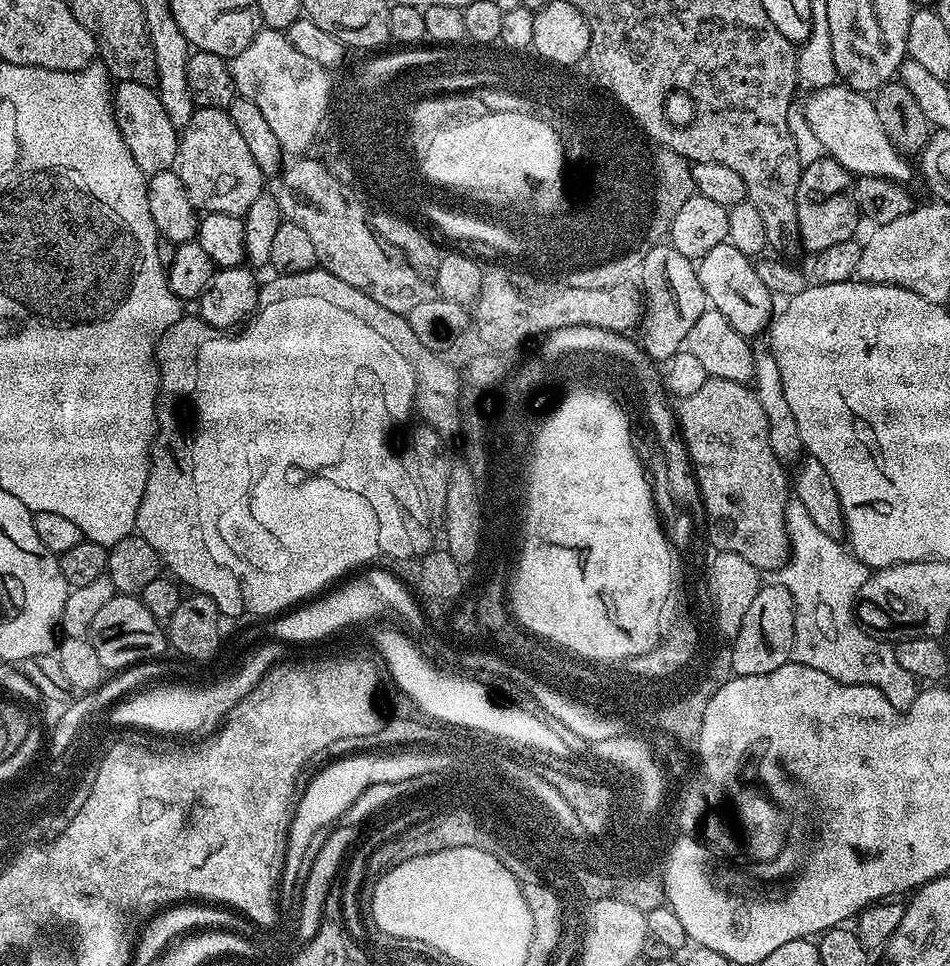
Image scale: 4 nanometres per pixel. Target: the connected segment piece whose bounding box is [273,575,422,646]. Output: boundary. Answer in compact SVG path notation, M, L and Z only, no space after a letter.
M357 575L352 582L351 580L345 581L337 585L334 589L319 595L316 599L309 601L306 605L299 608L291 609L277 617L274 624L275 636L284 641L292 642L294 644L311 645L318 639L318 636L340 628L342 624L348 624L360 618L377 616L379 613L387 611L394 611L395 613L403 613L407 617L407 621L416 624L417 617L421 614L422 610L415 598L404 582L395 577L394 588L390 588L390 592L384 592L384 598L380 594L370 594L368 584L364 584L364 580L360 575Z

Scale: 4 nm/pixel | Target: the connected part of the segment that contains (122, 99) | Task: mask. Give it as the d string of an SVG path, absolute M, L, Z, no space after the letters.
M133 80L119 81L112 93L112 109L114 118L118 122L118 130L122 134L122 142L126 142L126 150L130 150L130 158L138 162L145 176L153 176L175 165L176 152L180 149L178 129L167 117L166 110L163 109L152 84Z

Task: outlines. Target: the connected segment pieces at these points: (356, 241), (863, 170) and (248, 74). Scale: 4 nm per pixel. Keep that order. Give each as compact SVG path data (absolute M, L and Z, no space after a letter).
M296 158L291 163L278 176L280 210L285 221L306 230L319 267L342 278L342 282L350 282L350 286L358 286L362 294L370 294L370 298L374 298L378 306L386 306L386 310L406 314L418 306L418 302L431 298L434 288L423 271L412 272L412 268L404 264L404 254L399 249L380 241L378 233L367 230L361 209L348 201L324 169L311 164L308 158Z
M837 82L829 88L815 89L809 96L812 97L802 111L812 127L811 135L816 136L827 155L856 176L881 176L908 182L912 176L909 157L892 143L882 122L878 122L875 103L865 93Z
M261 27L242 54L231 57L230 67L237 93L262 110L262 118L274 130L281 149L292 158L307 153L312 130L324 112L325 101L331 99L334 80L328 77L329 69L294 50L283 31L266 27Z

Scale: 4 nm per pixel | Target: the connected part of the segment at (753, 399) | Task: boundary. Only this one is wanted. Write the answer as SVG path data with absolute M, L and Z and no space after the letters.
M718 376L711 377L706 382L702 382L702 387L695 394L690 394L690 398L679 401L678 431L682 437L683 447L686 449L687 459L689 461L692 459L692 468L696 471L696 484L700 487L700 500L704 503L702 515L707 520L707 543L712 543L713 549L722 552L742 554L742 558L746 558L746 562L750 562L755 568L761 570L767 570L767 568L779 569L790 555L790 543L786 530L786 506L790 499L790 476L784 473L785 465L774 454L774 450L770 448L770 430L766 422L766 410L762 410L762 402L758 402L755 391L747 383L738 380Z

